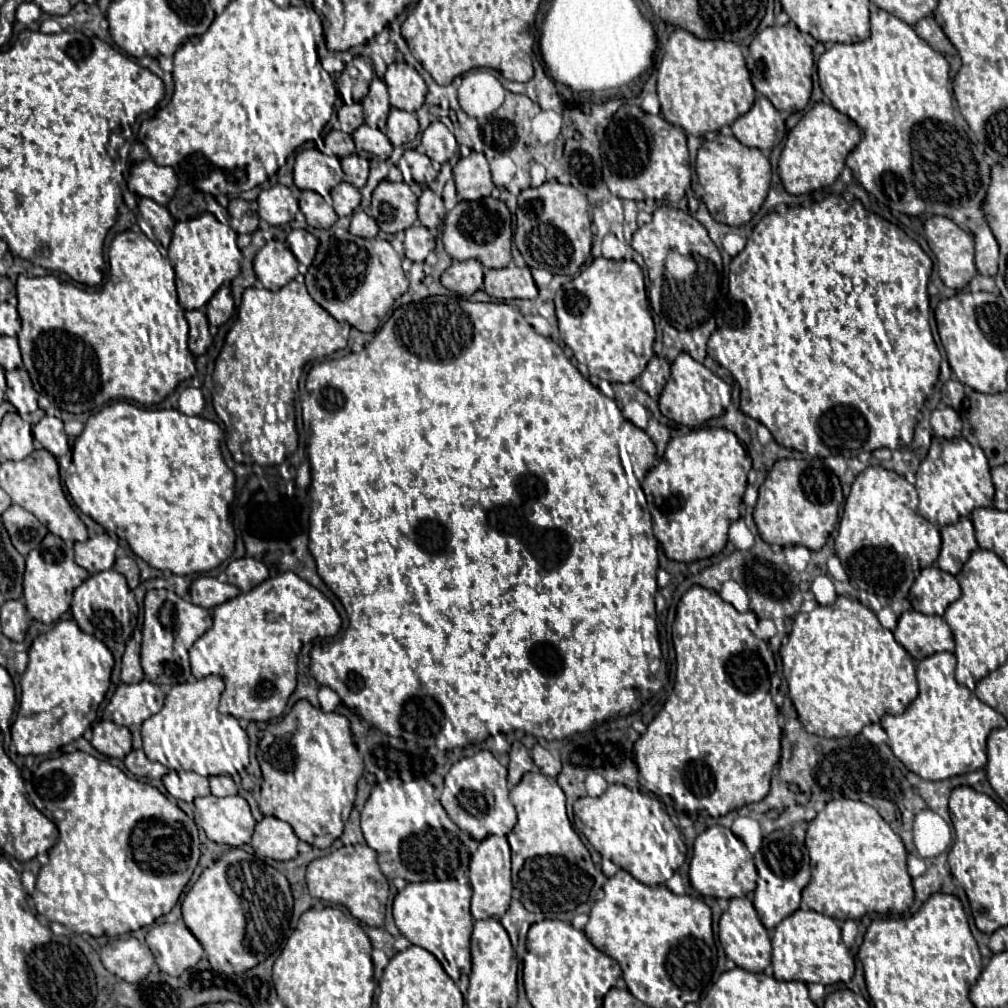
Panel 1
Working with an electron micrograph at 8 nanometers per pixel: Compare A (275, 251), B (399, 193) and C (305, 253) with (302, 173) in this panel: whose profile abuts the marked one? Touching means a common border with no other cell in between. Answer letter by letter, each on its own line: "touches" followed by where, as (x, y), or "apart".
A: apart
B: apart
C: apart

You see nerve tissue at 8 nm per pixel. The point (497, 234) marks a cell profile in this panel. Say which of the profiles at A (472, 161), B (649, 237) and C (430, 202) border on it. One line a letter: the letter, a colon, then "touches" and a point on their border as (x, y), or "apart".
A: touches (476, 200)
B: apart
C: touches (443, 221)

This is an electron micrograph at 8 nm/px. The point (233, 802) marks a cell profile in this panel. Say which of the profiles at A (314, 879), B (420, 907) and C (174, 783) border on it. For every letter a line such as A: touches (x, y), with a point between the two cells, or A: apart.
A: apart
B: apart
C: touches (199, 796)

